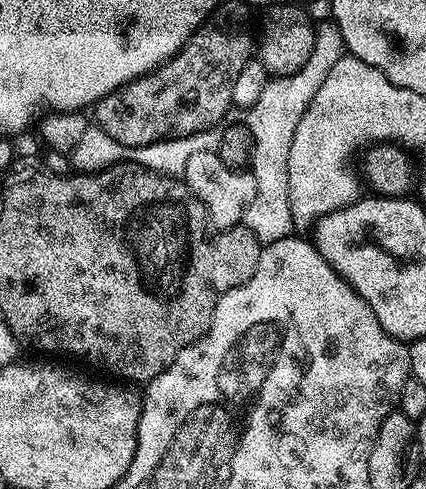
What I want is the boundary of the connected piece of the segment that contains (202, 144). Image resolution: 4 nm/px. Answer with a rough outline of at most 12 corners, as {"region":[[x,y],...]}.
{"region":[[227,123],[182,139],[125,148],[88,126],[77,171],[124,163],[181,174],[192,154],[218,151]]}

